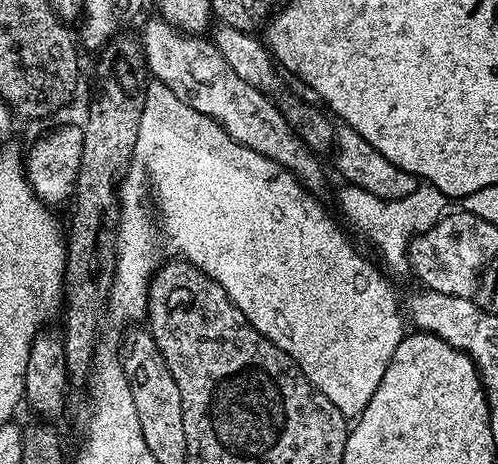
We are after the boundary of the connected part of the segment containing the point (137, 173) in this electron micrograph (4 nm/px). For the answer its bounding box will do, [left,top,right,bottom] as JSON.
[108,81,404,417]

